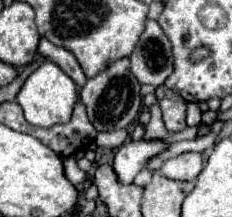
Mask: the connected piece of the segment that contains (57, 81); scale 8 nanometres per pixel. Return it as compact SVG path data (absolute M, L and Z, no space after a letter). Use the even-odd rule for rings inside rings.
M45 61L39 69L35 69L27 77L21 91L17 93L17 103L21 105L25 119L35 127L51 127L57 123L67 123L77 103L77 85L73 83L71 77L67 77L61 71L59 65L55 65L53 61Z

